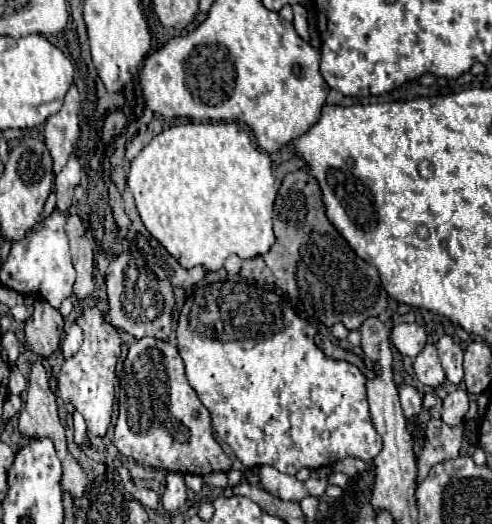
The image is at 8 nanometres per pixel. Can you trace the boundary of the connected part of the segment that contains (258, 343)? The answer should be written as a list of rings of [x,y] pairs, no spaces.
[[[245,280],[213,282],[213,284],[197,288],[193,292],[193,296],[189,296],[185,300],[181,314],[179,314],[179,324],[177,324],[177,348],[179,348],[179,354],[185,362],[187,380],[195,388],[195,392],[199,394],[199,400],[203,402],[203,406],[211,412],[211,420],[213,420],[213,428],[215,428],[217,436],[225,444],[229,444],[229,448],[235,452],[235,456],[247,468],[251,468],[253,464],[269,464],[269,466],[275,466],[279,472],[297,474],[297,470],[303,466],[317,470],[321,466],[333,466],[335,462],[349,458],[349,456],[355,456],[363,462],[371,462],[381,452],[383,442],[373,426],[373,420],[369,414],[369,404],[367,404],[367,390],[365,390],[367,378],[363,376],[363,372],[355,364],[349,364],[345,360],[333,360],[333,358],[325,356],[325,352],[315,344],[315,334],[317,334],[315,326],[311,322],[299,318],[297,312],[291,308],[291,304],[283,296],[279,296],[275,290],[267,290],[267,288],[255,286]]]

